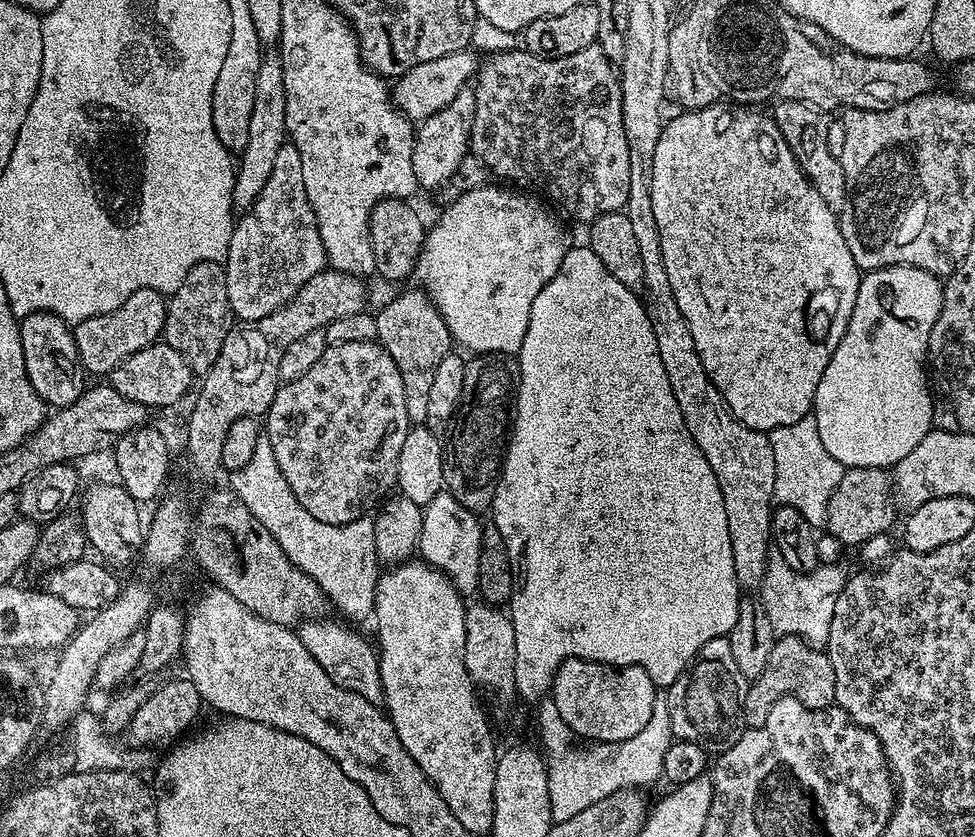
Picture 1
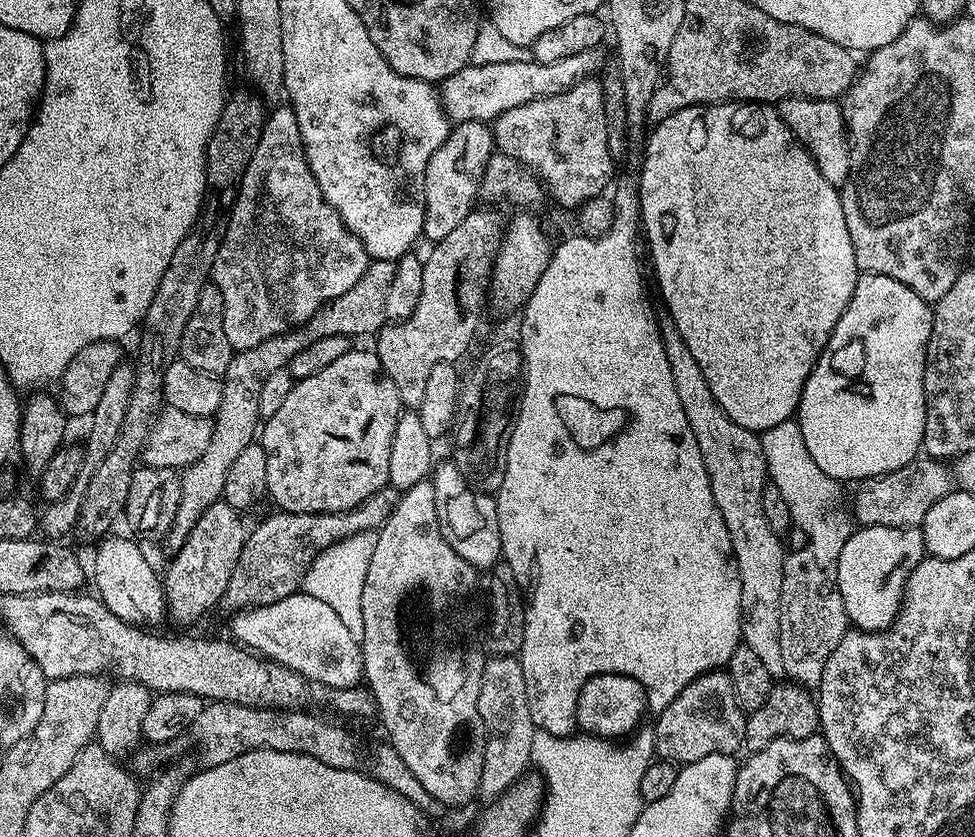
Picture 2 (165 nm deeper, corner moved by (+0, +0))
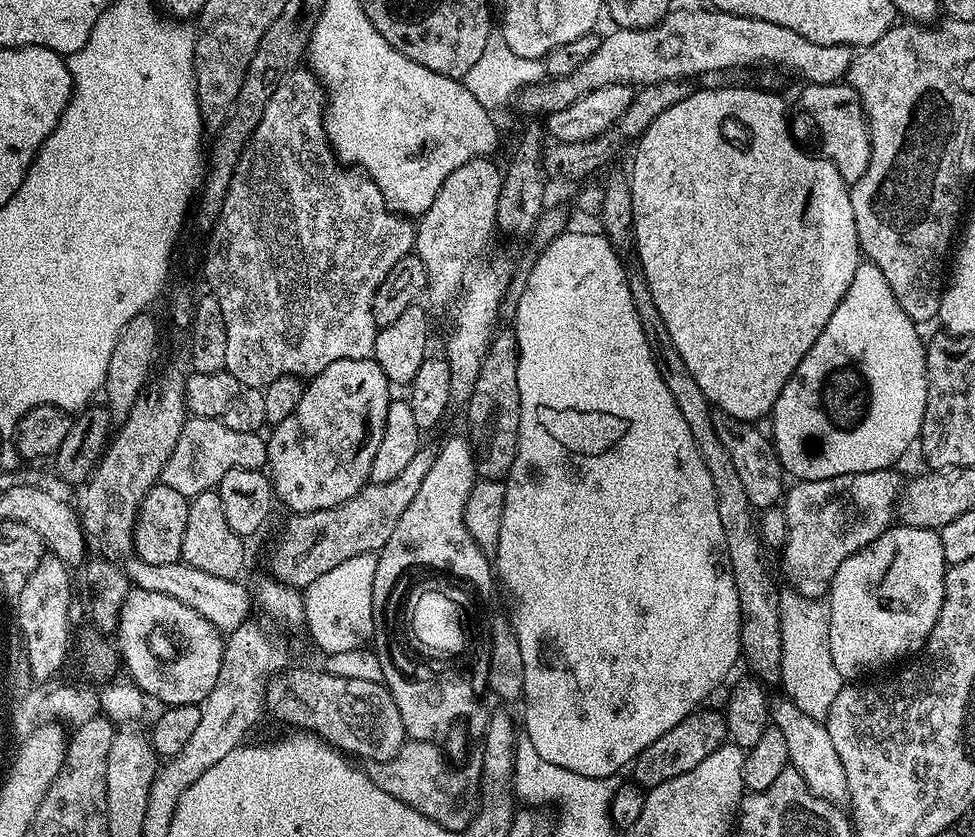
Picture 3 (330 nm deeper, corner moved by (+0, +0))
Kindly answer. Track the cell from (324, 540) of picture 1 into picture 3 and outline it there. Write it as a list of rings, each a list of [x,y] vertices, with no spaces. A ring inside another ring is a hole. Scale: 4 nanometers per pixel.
[[[370,552],[347,558],[303,589],[303,623],[308,624],[308,632],[321,648],[321,653],[339,654],[345,650],[358,650],[373,639],[374,570],[378,570],[376,557],[377,553]]]

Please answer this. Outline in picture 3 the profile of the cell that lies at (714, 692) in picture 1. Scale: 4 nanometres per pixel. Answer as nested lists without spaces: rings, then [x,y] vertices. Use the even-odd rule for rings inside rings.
[[[704,711],[691,712],[685,720],[678,722],[678,726],[674,726],[674,730],[662,734],[658,742],[650,742],[650,746],[646,746],[646,750],[642,750],[642,754],[638,754],[632,761],[631,779],[645,790],[656,788],[662,782],[678,778],[678,774],[686,774],[686,770],[694,770],[694,766],[698,766],[702,758],[710,758],[714,750],[721,748],[728,740],[724,717],[719,711]]]

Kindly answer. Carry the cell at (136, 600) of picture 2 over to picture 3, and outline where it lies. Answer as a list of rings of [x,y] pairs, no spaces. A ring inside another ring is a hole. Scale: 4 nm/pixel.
[[[133,587],[129,591],[126,602],[122,606],[122,614],[120,615],[120,627],[118,629],[118,655],[122,661],[123,667],[128,667],[127,675],[132,683],[138,685],[143,691],[145,697],[156,700],[161,700],[161,705],[171,706],[173,704],[203,704],[205,698],[214,690],[214,684],[218,682],[218,674],[222,666],[222,654],[224,653],[225,637],[219,632],[216,627],[210,622],[206,622],[206,618],[202,618],[202,614],[198,614],[198,610],[190,610],[190,606],[182,606],[182,602],[177,602],[175,598],[170,598],[166,594],[154,594],[154,590],[142,590],[138,587]]]

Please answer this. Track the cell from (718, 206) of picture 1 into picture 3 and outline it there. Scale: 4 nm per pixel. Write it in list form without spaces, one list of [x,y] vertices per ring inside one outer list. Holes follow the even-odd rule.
[[[704,88],[701,92],[690,93],[689,96],[688,93],[681,95],[679,100],[671,101],[668,108],[662,110],[662,114],[658,114],[658,118],[654,118],[654,122],[650,122],[650,126],[641,134],[639,140],[635,141],[635,148],[636,157],[632,160],[632,172],[630,171],[632,235],[634,237],[634,255],[640,260],[644,277],[650,286],[650,298],[654,298],[654,306],[658,306],[658,314],[662,314],[662,322],[666,322],[666,330],[670,330],[670,338],[674,338],[674,346],[678,350],[678,354],[682,354],[682,362],[686,362],[686,370],[690,370],[690,374],[694,374],[694,382],[698,382],[702,394],[706,394],[713,409],[730,414],[739,420],[760,422],[763,416],[765,419],[771,413],[774,402],[778,402],[778,394],[782,394],[782,386],[786,386],[786,382],[792,379],[798,362],[802,362],[802,358],[810,350],[810,346],[814,346],[818,334],[822,334],[826,322],[830,322],[830,314],[834,314],[834,310],[838,310],[838,302],[842,302],[846,290],[850,290],[850,282],[854,282],[854,273],[862,262],[858,230],[854,226],[854,206],[849,185],[845,184],[833,164],[823,156],[805,150],[794,139],[790,127],[790,112],[787,107],[784,109],[783,98],[775,96],[772,92],[763,92],[760,88]]]

